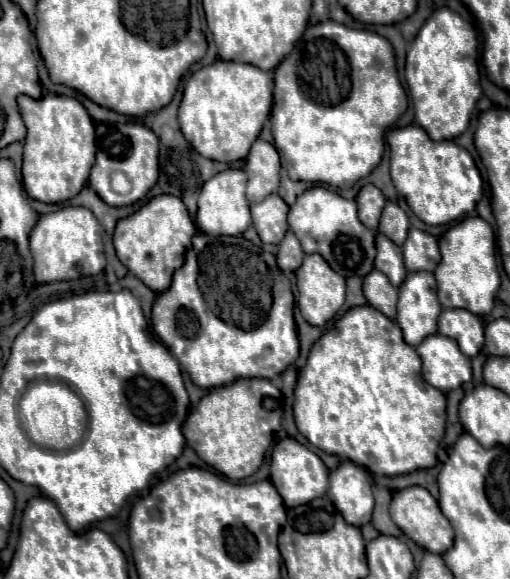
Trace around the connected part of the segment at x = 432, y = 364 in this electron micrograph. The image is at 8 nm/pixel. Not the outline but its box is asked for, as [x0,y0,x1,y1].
[416,335,472,393]

